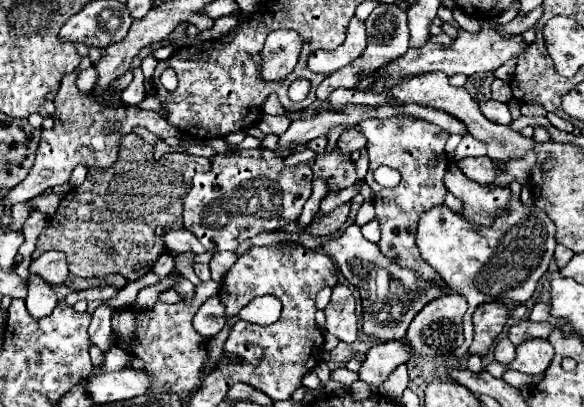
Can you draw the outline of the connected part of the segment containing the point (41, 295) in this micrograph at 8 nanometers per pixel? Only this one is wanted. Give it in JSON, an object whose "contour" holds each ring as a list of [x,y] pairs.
{"contour":[[[30,274],[28,278],[28,296],[26,296],[26,308],[32,318],[44,318],[48,316],[58,304],[56,292],[52,286],[36,274]]]}

